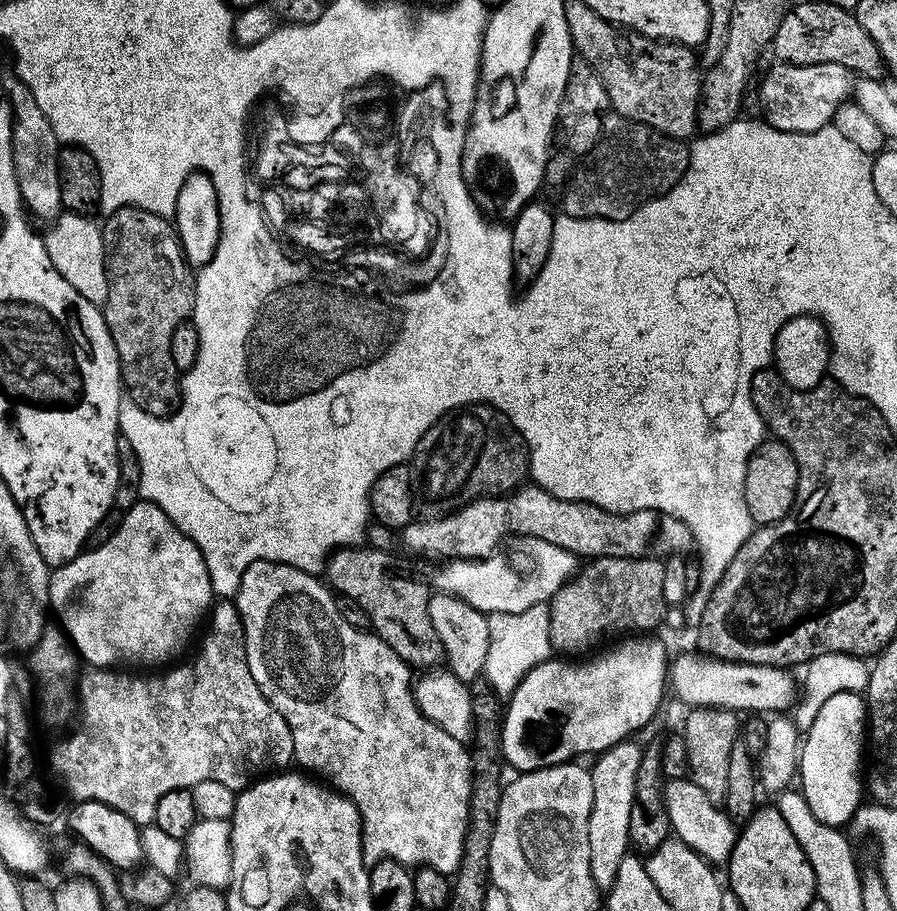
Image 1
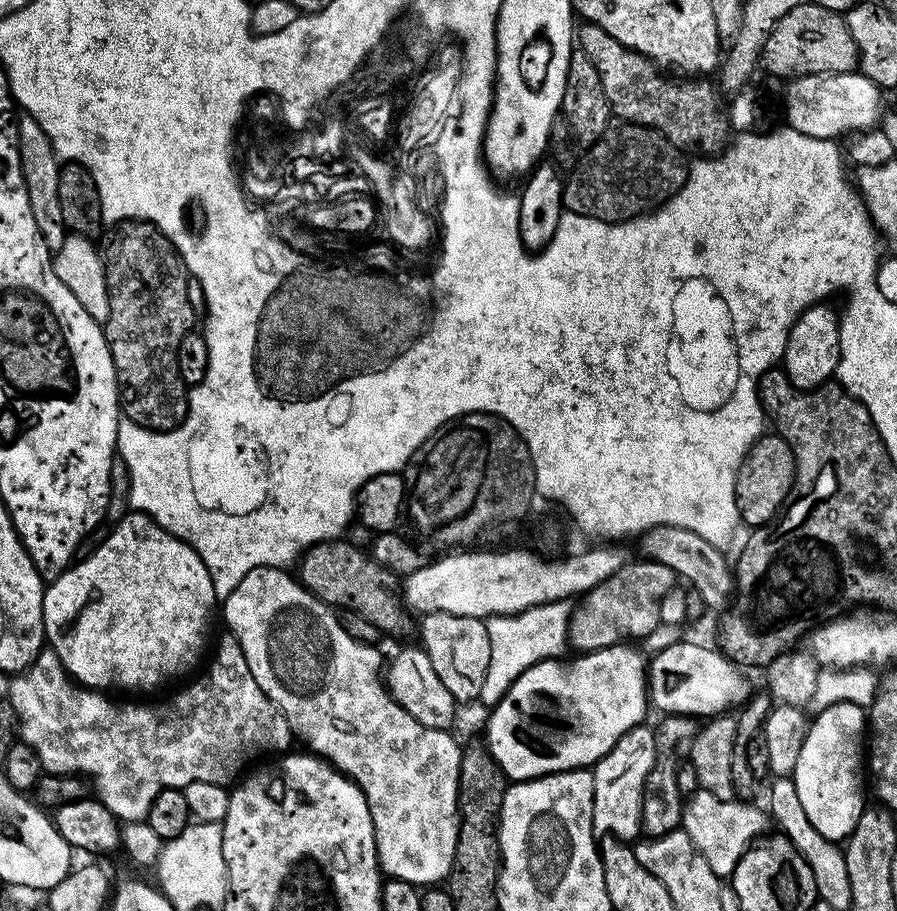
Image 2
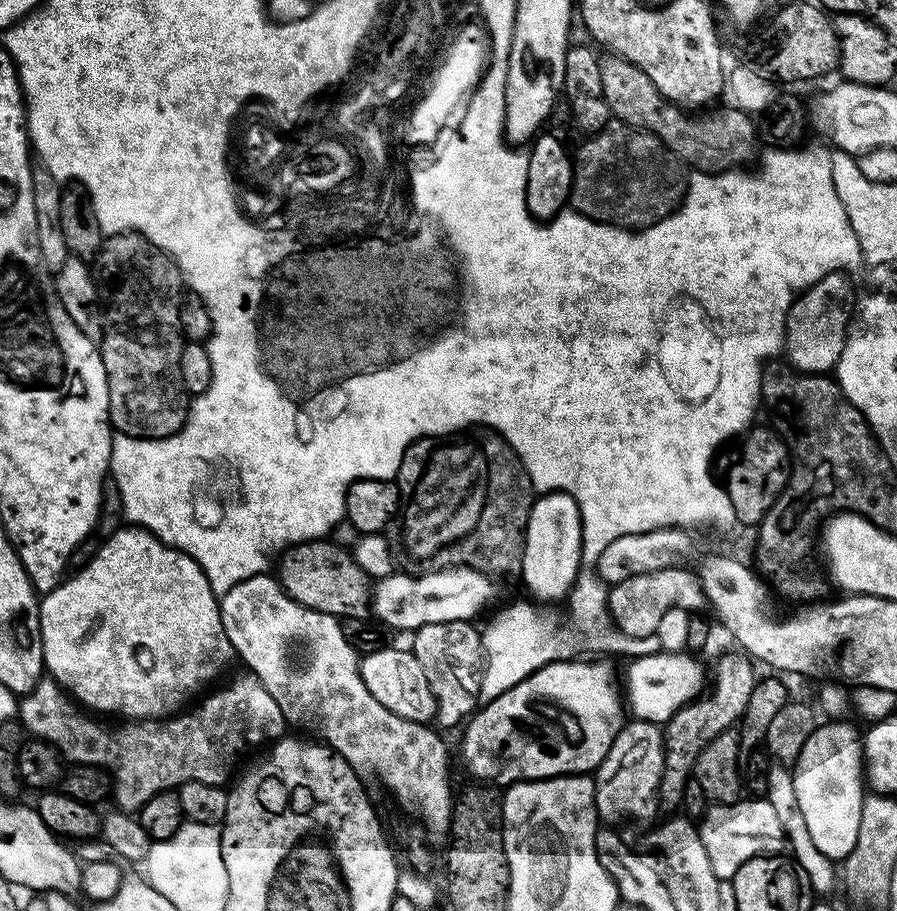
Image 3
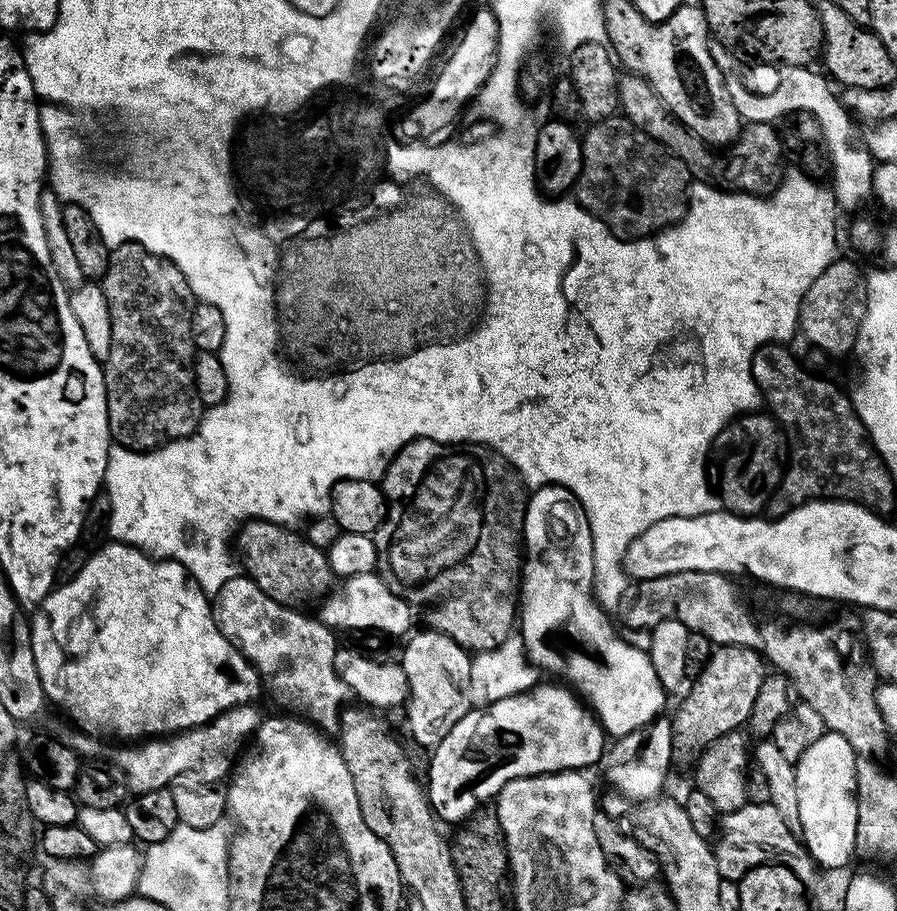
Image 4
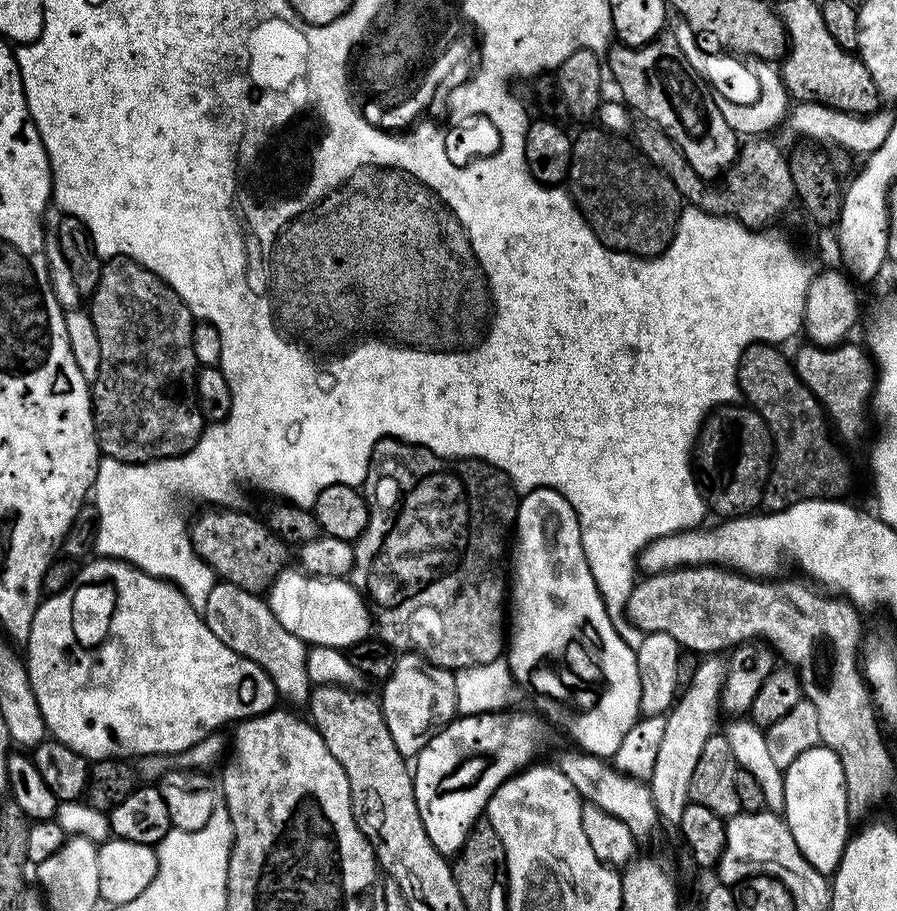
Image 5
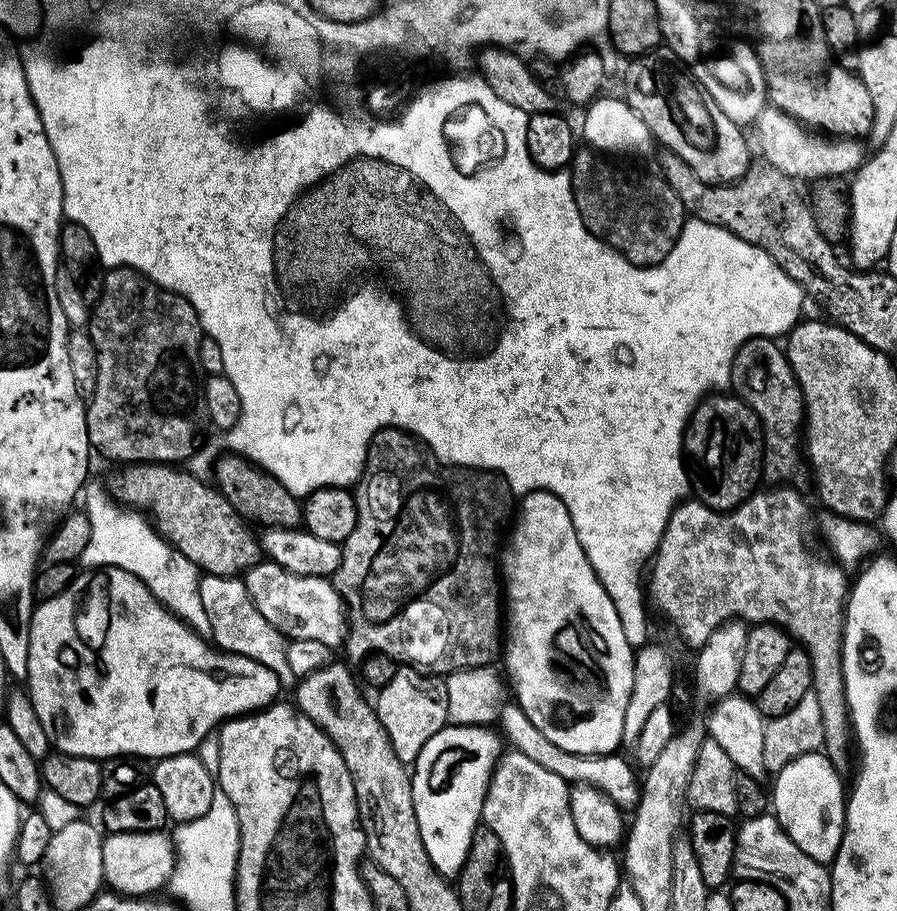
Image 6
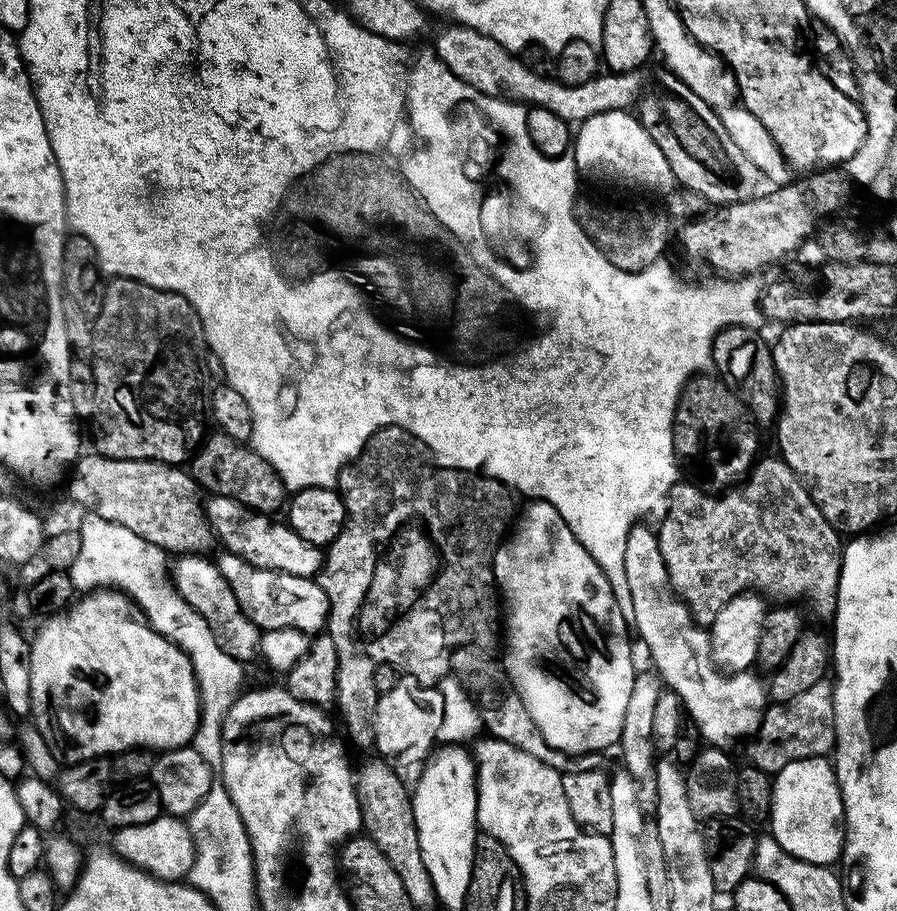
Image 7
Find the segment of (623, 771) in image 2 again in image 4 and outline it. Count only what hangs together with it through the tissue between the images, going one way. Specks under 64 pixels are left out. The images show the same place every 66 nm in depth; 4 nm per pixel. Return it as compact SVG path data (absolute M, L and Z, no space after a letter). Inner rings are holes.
M657 718L644 728L619 737L616 744L607 749L602 760L604 776L613 784L619 795L632 802L655 800L664 788L664 779L668 776L668 767L672 764L672 722L668 718Z

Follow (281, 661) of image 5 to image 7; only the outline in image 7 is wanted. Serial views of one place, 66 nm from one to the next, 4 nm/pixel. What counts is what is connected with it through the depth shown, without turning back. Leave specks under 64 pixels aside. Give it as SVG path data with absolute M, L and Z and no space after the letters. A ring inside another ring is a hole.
M176 558L173 561L176 582L179 590L187 601L204 616L217 639L218 646L232 659L239 660L245 665L257 665L268 650L267 636L272 631L265 624L257 623L242 610L238 604L232 586L221 574L214 562L199 561L199 559Z

